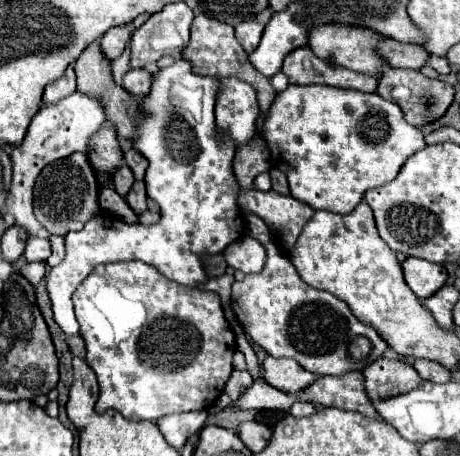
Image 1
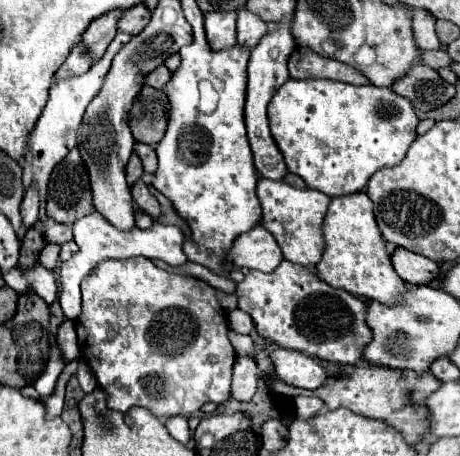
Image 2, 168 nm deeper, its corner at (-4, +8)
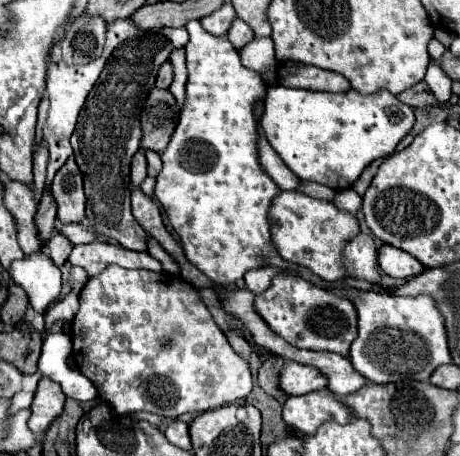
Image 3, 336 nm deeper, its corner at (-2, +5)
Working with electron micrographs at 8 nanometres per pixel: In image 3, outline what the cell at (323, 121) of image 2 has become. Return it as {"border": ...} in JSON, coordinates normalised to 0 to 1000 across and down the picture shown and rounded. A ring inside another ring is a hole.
{"border":[[[589,186],[572,226],[572,252],[563,279],[585,318],[607,336],[615,357],[659,397],[685,397],[728,419],[759,414],[785,375],[815,349],[841,344],[859,331],[863,314],[893,287],[902,270],[898,239],[872,226],[854,204],[824,200],[811,208],[780,208],[772,195],[750,204],[698,204],[633,195],[615,186]]]}

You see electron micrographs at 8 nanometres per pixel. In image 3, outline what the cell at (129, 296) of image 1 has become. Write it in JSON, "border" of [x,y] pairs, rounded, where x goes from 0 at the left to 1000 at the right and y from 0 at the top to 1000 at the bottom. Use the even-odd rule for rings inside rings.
{"border":[[[241,581],[185,621],[172,664],[176,673],[154,708],[159,787],[167,809],[211,849],[215,875],[237,884],[250,906],[324,901],[354,914],[389,914],[398,906],[437,910],[441,901],[533,875],[546,862],[541,796],[507,770],[433,643],[389,603],[315,590],[280,594]]]}

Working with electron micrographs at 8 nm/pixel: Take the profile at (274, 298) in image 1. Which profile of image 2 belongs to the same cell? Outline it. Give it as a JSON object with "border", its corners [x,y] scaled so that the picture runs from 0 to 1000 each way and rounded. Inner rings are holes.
{"border":[[[615,570],[593,596],[541,596],[528,618],[515,623],[520,675],[537,684],[567,741],[598,750],[611,763],[663,772],[693,789],[733,798],[780,798],[789,789],[789,763],[807,750],[807,719],[793,706],[798,662],[733,636],[654,579]]]}

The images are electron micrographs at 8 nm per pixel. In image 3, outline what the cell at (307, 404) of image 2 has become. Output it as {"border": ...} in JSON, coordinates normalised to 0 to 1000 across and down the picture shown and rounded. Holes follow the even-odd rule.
{"border":[[[711,853],[628,871],[615,888],[615,923],[650,941],[659,954],[685,954],[689,936],[711,923],[759,928],[763,919],[772,919],[763,897]]]}

